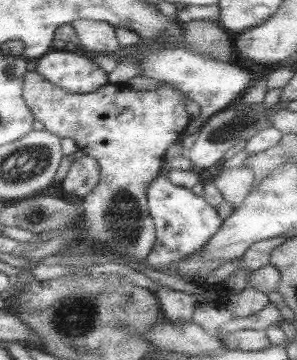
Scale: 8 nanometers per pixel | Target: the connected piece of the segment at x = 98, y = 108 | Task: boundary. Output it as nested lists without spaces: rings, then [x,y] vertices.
[[[40,73],[24,75],[22,98],[34,119],[57,137],[73,138],[78,150],[99,164],[100,180],[83,197],[81,234],[103,254],[113,253],[129,261],[143,263],[156,240],[149,215],[147,186],[164,167],[165,153],[190,124],[186,95],[171,85],[150,91],[133,91],[128,84],[105,84],[91,93],[67,93],[49,83]]]

